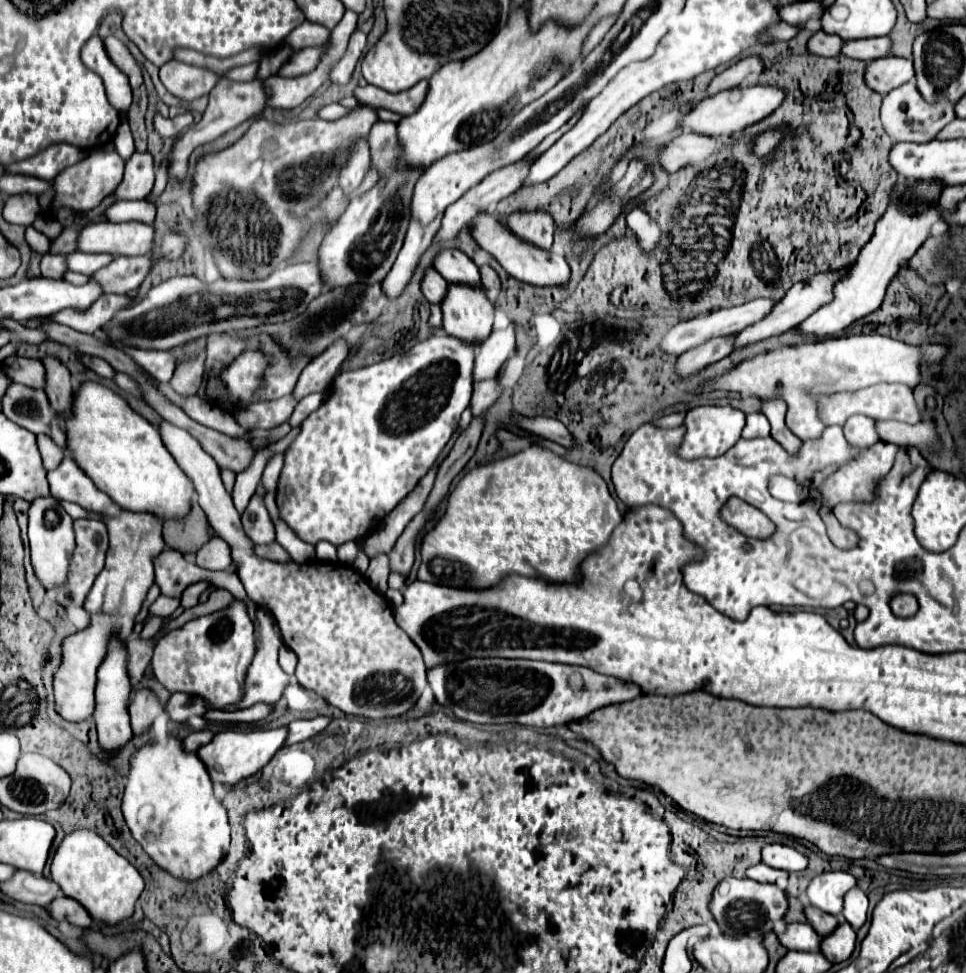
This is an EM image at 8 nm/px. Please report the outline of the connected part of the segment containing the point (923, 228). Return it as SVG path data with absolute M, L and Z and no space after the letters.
M912 181L912 189L914 189L918 199L924 199L928 203L926 213L922 213L918 217L908 217L892 203L888 207L888 211L884 213L884 217L880 219L880 223L876 225L874 237L870 239L868 247L864 247L864 251L860 253L860 259L850 265L848 277L844 277L836 285L832 303L820 307L814 315L810 315L804 323L798 325L802 333L814 333L814 335L820 335L820 337L834 335L836 331L846 329L856 319L862 319L864 315L868 315L868 313L872 313L880 307L880 303L884 301L884 293L886 293L888 283L898 273L900 261L908 261L918 251L918 247L926 241L930 227L936 221L940 221L940 209L932 203L938 201L942 185L936 183L936 181Z

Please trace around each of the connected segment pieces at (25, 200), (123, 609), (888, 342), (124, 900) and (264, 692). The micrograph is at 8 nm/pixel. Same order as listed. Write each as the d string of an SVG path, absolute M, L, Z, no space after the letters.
M34 193L12 195L4 205L4 219L8 223L32 225L38 215L40 215L40 205L38 205Z
M120 511L106 519L108 535L110 535L110 549L106 553L106 565L96 577L90 593L86 595L84 609L90 613L90 623L86 629L66 637L62 641L62 661L52 677L54 687L54 709L56 713L70 721L78 723L92 717L96 699L96 673L106 657L108 643L112 637L120 641L128 641L136 615L140 613L148 589L154 583L154 559L164 551L162 539L162 523L156 515L150 513L132 513Z
M850 335L850 337L828 337L814 343L802 345L784 345L766 353L760 353L752 359L746 359L732 367L730 371L708 379L694 393L706 391L732 391L732 393L750 393L758 399L784 399L786 411L786 427L800 437L802 441L816 439L826 429L818 417L818 397L832 393L848 393L856 391L856 387L848 385L874 385L874 383L904 383L908 387L916 387L922 383L920 363L926 361L930 371L938 371L938 361L946 355L944 345L924 345L912 347L902 341L882 337L882 335Z
M76 829L64 837L54 859L52 859L52 881L58 883L62 893L76 899L84 909L88 909L94 921L106 925L118 925L134 915L134 903L144 889L144 879L130 865L128 859L118 855L100 835L88 829Z
M260 607L258 609L258 621L260 621L260 627L262 627L262 637L260 637L260 643L258 643L258 651L256 651L256 657L250 665L250 671L248 671L248 677L246 677L246 693L244 693L244 699L238 703L238 705L232 705L228 707L228 711L236 711L236 709L246 709L258 701L264 701L264 703L276 703L284 689L290 685L290 675L286 675L282 671L282 667L278 665L278 649L282 647L282 639L280 639L280 629L276 625L276 621L272 619L272 615Z

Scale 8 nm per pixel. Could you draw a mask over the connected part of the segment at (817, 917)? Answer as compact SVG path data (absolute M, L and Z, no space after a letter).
M806 905L806 907L804 907L804 915L806 915L808 925L812 925L814 931L816 931L820 937L828 935L828 933L830 933L832 929L836 929L836 925L838 925L838 917L828 915L828 913L812 907L812 905Z

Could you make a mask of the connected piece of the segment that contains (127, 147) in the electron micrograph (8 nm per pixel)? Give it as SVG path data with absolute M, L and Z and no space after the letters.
M122 119L115 137L114 145L117 153L126 162L134 153L135 144L127 119Z

